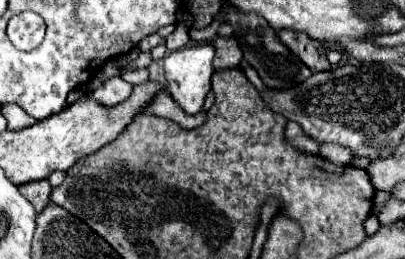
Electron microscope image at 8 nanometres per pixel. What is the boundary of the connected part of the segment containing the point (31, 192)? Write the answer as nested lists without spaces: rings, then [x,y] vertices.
[[[42,180],[42,182],[30,182],[28,186],[22,186],[20,192],[34,204],[36,212],[42,212],[42,210],[50,204],[52,186],[50,186],[48,180]]]

